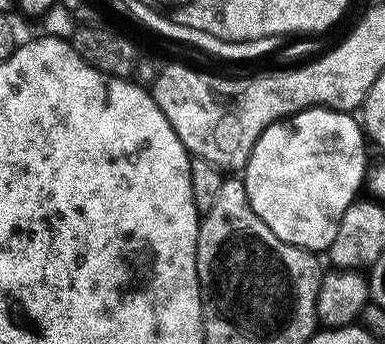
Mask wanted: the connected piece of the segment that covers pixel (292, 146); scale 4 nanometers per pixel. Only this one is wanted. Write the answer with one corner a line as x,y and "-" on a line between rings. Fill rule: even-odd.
313,106
309,110
292,114
282,122
274,122
265,128
265,132
261,132
242,175
253,212
257,212
257,216
269,224
273,236
285,240
285,244
312,252
330,251
341,224
341,216
345,216
351,203
356,201
358,194
355,193
359,186
361,190
364,185
369,170
367,146
369,142
360,119
351,112

